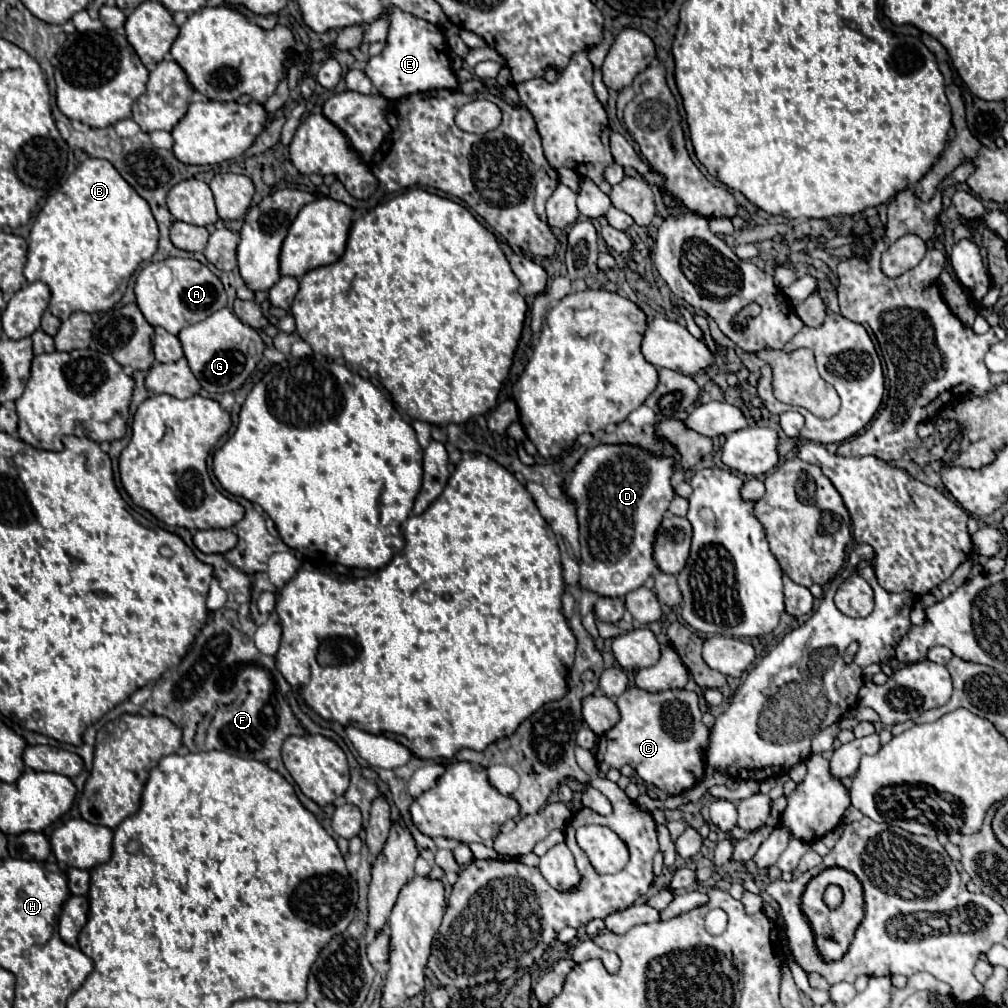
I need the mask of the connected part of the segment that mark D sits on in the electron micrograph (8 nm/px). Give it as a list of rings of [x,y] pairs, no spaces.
[[[595,446],[585,452],[579,464],[573,470],[571,482],[565,486],[569,498],[577,502],[577,518],[579,518],[579,542],[581,542],[581,558],[579,558],[579,586],[593,594],[605,598],[623,598],[627,592],[637,590],[655,570],[653,562],[653,540],[655,532],[661,524],[669,502],[675,492],[671,488],[671,458],[657,458],[637,446]]]

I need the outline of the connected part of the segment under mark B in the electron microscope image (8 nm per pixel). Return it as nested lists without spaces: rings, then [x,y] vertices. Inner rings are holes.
[[[87,158],[75,172],[65,180],[65,184],[47,198],[41,208],[31,234],[25,262],[27,282],[45,282],[51,290],[49,310],[59,320],[67,320],[73,312],[105,312],[113,308],[127,284],[131,274],[143,260],[149,260],[157,250],[159,230],[149,204],[119,176],[111,162],[103,158]]]

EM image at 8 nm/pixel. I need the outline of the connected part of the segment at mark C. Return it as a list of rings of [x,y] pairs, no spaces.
[[[631,686],[615,700],[615,704],[621,720],[599,738],[599,750],[595,756],[601,772],[629,764],[647,784],[653,784],[667,794],[679,794],[683,788],[691,788],[701,780],[709,730],[701,722],[695,692],[665,690],[649,694]]]

